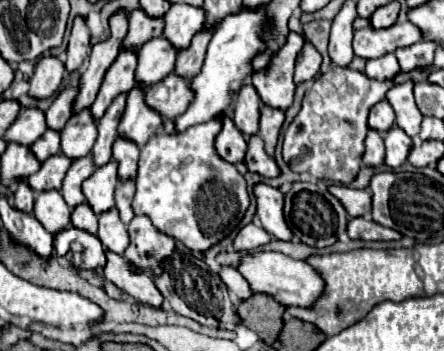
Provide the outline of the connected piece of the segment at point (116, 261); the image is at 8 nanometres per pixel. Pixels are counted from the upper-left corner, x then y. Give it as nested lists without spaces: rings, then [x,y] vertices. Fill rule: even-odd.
[[[106,250],[106,264],[102,268],[102,276],[142,304],[158,308],[162,302],[162,294],[154,286],[152,278],[146,272],[140,272],[140,268],[136,268],[130,260],[116,252]]]

